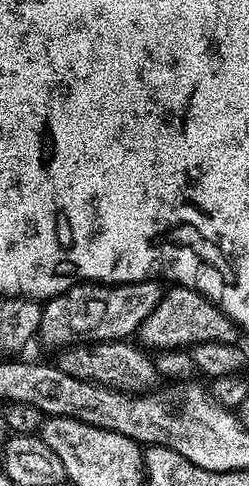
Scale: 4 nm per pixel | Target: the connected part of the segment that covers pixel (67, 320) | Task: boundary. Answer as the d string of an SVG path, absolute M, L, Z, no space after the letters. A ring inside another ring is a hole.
M161 281L99 284L80 282L63 294L49 299L42 307L37 337L54 352L84 342L120 342L137 335L148 316L160 304L164 286Z

